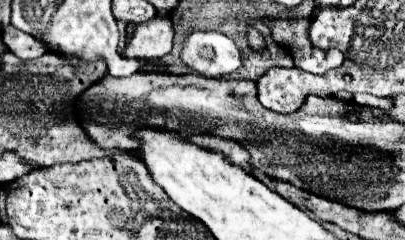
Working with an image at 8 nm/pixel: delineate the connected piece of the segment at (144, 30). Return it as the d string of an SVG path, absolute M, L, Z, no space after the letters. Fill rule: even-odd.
M156 16L150 22L134 26L132 38L124 48L126 58L152 60L156 56L166 56L172 50L174 30L168 16Z

